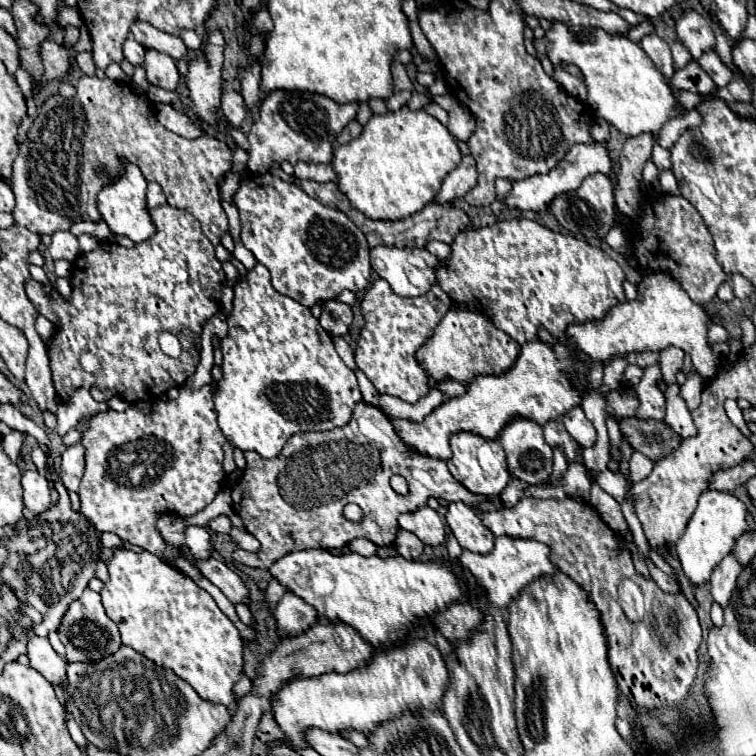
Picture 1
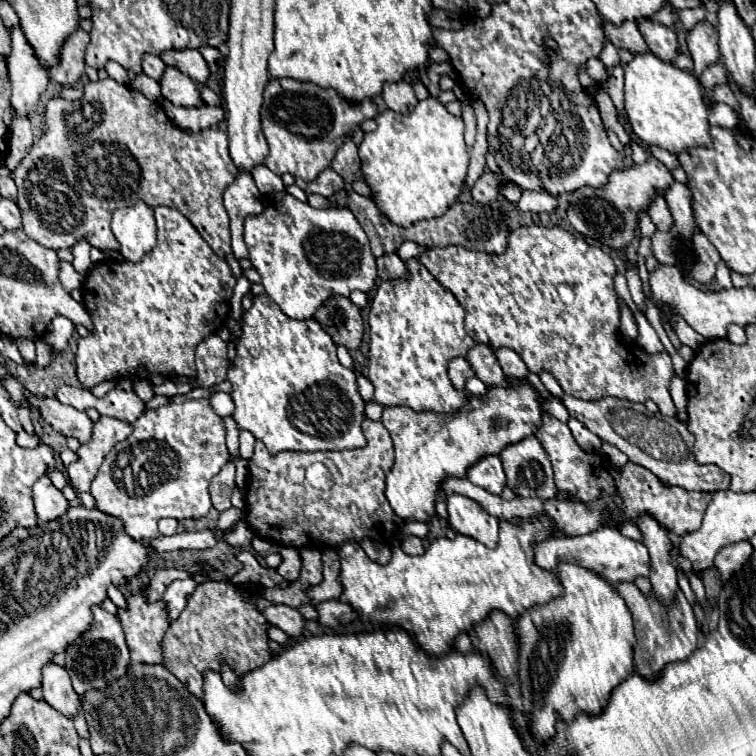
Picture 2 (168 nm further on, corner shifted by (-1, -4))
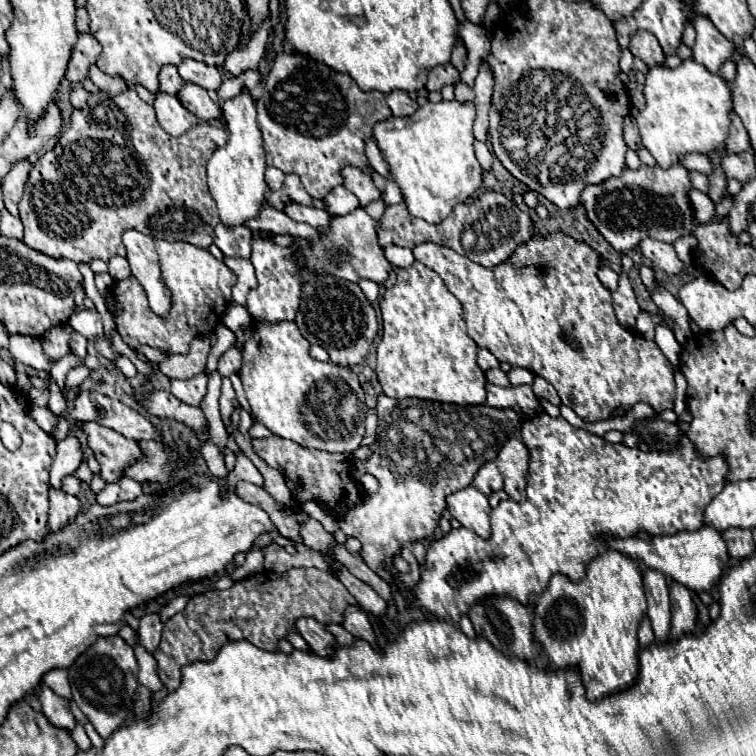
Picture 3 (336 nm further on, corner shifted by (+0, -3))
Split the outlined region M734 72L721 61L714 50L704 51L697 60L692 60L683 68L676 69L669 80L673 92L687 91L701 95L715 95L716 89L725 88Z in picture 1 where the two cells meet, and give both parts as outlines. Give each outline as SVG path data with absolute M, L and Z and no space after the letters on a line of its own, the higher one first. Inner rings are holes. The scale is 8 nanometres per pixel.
M714 50L704 51L696 62L707 72L707 75L713 79L715 84L717 84L717 88L720 89L725 88L731 81L733 74L735 74L731 72L728 65L721 61L719 55Z
M696 60L687 63L683 68L676 69L669 80L673 92L687 91L701 95L715 95L717 84L707 75L707 72L697 64Z

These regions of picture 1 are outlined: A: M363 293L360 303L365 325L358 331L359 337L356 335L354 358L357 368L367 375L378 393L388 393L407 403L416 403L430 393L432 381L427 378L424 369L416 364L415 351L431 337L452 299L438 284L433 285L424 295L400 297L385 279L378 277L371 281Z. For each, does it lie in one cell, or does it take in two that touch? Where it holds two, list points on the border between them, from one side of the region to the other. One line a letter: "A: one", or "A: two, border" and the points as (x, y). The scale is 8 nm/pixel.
A: one

